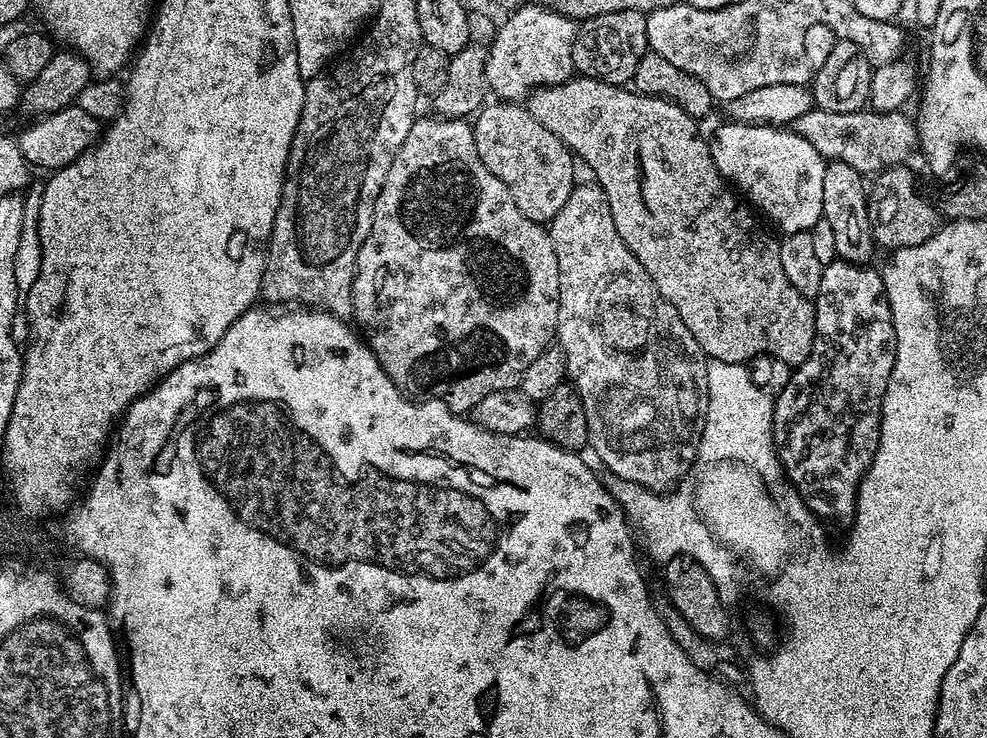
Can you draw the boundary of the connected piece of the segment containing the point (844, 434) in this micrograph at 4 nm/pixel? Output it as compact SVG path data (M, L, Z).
M834 259L824 266L822 270L822 286L814 298L816 306L816 337L814 346L806 358L806 362L795 365L790 382L786 382L784 389L775 397L772 405L772 438L776 441L776 450L780 463L784 466L784 475L791 484L800 491L804 501L808 503L808 509L821 521L844 520L851 521L856 514L856 492L860 489L860 480L866 474L866 470L874 462L874 454L878 450L880 441L880 416L884 413L884 395L890 382L890 374L894 370L894 358L896 357L896 335L894 334L894 322L888 295L884 289L884 278L875 267L862 264L852 264L848 260Z

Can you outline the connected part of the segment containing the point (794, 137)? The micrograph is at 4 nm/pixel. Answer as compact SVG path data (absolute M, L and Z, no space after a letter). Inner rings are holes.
M727 123L718 127L710 138L711 156L724 179L745 197L748 195L747 199L757 209L760 207L781 228L781 233L806 232L813 228L824 215L824 157L814 150L814 146L810 146L810 142L806 142L806 138L791 129Z

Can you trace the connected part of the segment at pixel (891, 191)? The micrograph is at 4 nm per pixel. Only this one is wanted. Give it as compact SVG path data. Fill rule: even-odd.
M907 163L885 168L879 173L880 185L874 188L874 211L872 233L881 249L913 248L926 242L942 227L942 216L937 205L932 204L920 193Z

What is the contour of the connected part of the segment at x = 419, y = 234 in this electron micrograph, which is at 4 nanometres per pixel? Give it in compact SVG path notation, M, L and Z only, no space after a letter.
M435 114L417 118L410 126L410 134L406 134L406 142L402 142L386 174L386 182L382 182L382 190L374 206L370 234L366 234L366 242L362 242L358 250L352 283L352 316L360 323L359 331L368 332L368 349L378 358L390 382L394 382L398 391L417 402L437 400L451 412L471 413L472 408L478 406L482 398L486 398L486 394L517 387L526 366L530 366L530 362L534 362L534 358L538 358L538 354L545 352L556 340L559 301L558 254L554 254L548 228L539 220L526 218L526 214L522 214L522 210L514 206L510 190L506 190L506 186L498 182L498 178L490 174L490 170L486 170L482 158L478 158L478 146L474 146L472 124L467 119L445 120Z

